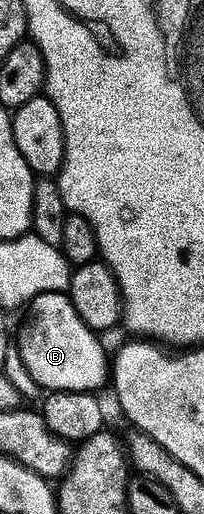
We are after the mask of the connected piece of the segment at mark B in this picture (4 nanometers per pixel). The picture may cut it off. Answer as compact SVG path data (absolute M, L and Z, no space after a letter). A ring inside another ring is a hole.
M54 292L38 295L31 304L28 306L29 314L22 326L20 336L16 338L16 346L20 348L20 353L18 353L19 359L24 363L26 369L28 370L30 376L34 378L37 384L41 387L43 391L46 392L64 392L64 393L99 393L105 385L109 385L110 377L112 374L112 368L110 365L109 357L106 358L106 350L103 344L100 342L101 337L94 333L90 327L80 318L80 314L76 313L76 308L72 306L72 302L67 293Z

